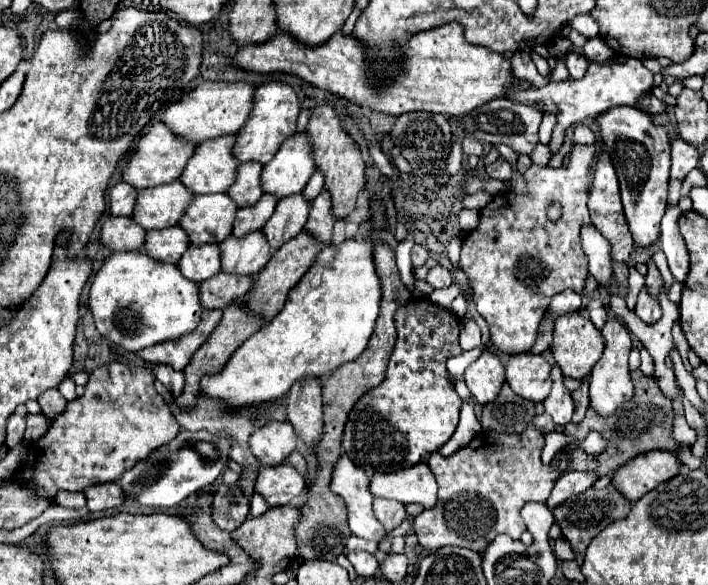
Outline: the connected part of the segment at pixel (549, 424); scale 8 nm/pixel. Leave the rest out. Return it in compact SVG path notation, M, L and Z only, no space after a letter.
M547 413L535 415L533 425L535 425L535 427L541 431L541 433L549 433L549 431L553 431L553 429L555 429L555 423L553 423L553 419L551 419Z

